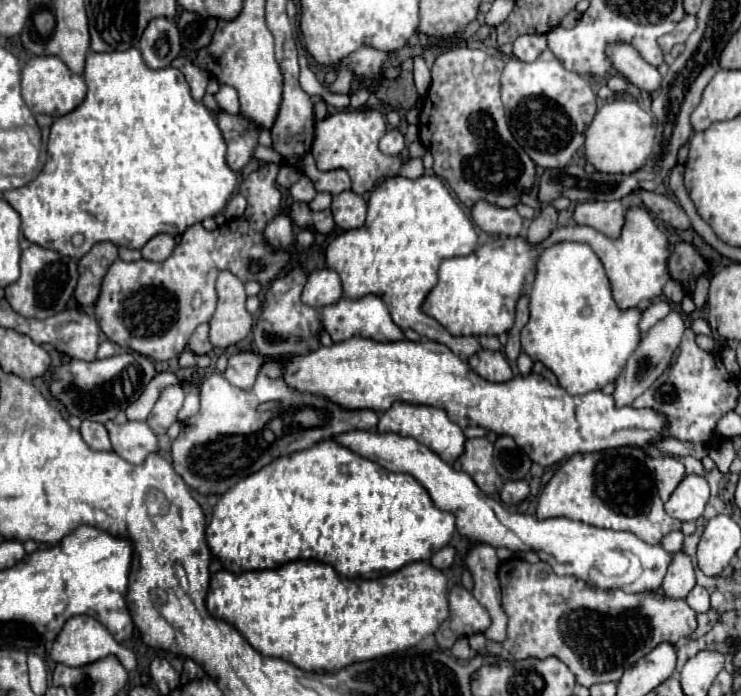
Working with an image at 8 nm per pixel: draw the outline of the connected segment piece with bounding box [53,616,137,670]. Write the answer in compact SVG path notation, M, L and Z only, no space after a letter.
M75 616L75 618L67 620L53 644L53 660L67 664L67 666L85 666L87 662L107 658L107 654L115 654L127 670L133 670L137 666L135 654L131 650L123 648L121 644L117 644L115 638L111 636L111 632L99 620L95 620L91 616Z

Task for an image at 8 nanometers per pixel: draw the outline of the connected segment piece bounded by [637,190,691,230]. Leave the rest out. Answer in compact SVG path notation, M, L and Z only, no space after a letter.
M637 190L637 194L641 196L643 204L657 216L661 218L663 222L671 224L675 230L687 230L691 226L687 214L683 212L683 208L673 202L671 198L667 196L661 196L661 194L655 194L655 192L647 192L647 190Z

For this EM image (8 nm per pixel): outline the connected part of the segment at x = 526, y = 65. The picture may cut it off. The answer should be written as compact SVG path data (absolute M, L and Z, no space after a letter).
M545 50L535 62L507 60L501 74L501 100L513 138L541 168L563 168L571 162L597 110L597 96L589 80L563 68L551 50Z

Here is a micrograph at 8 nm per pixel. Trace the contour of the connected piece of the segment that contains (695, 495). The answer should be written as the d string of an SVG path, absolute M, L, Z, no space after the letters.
M685 476L665 504L665 512L677 520L697 520L709 500L709 484L703 476Z

